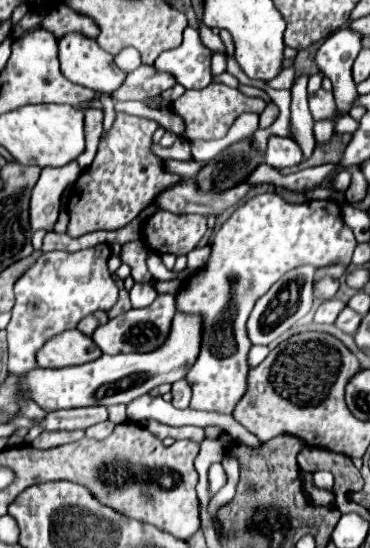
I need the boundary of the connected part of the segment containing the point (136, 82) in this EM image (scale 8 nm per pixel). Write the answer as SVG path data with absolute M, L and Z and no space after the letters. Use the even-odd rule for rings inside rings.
M140 65L112 93L112 99L116 99L116 101L146 101L174 85L176 85L176 81L172 81L172 77L168 77L164 73L154 73L154 67Z

